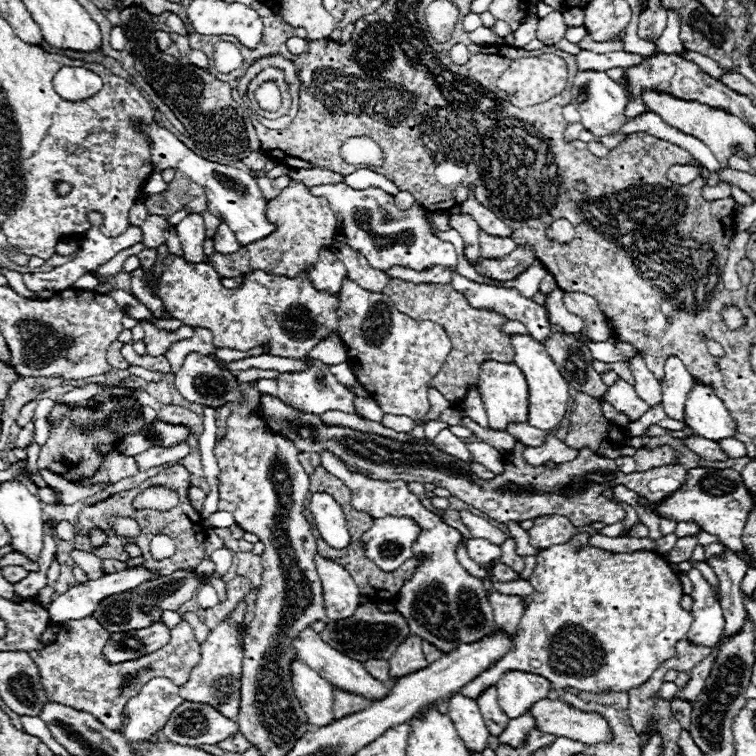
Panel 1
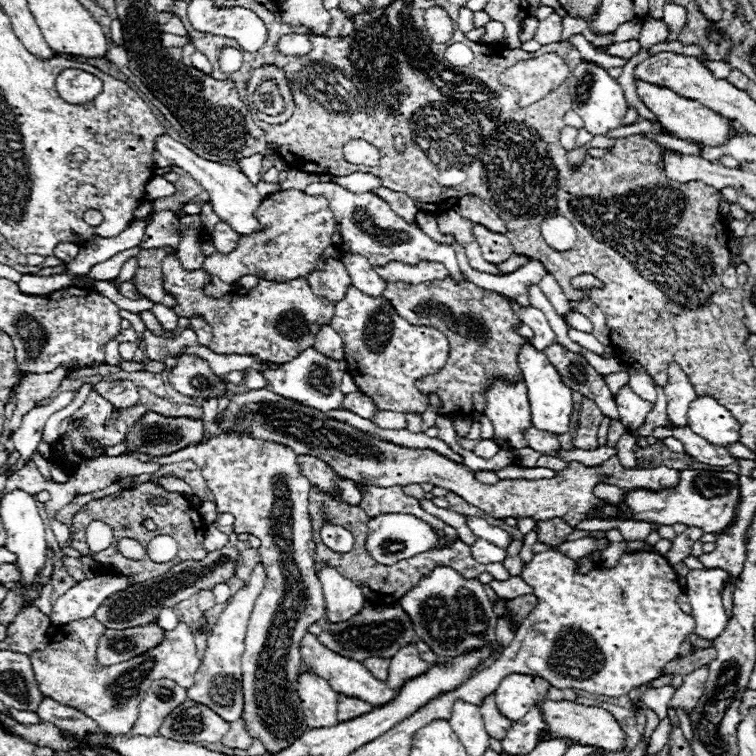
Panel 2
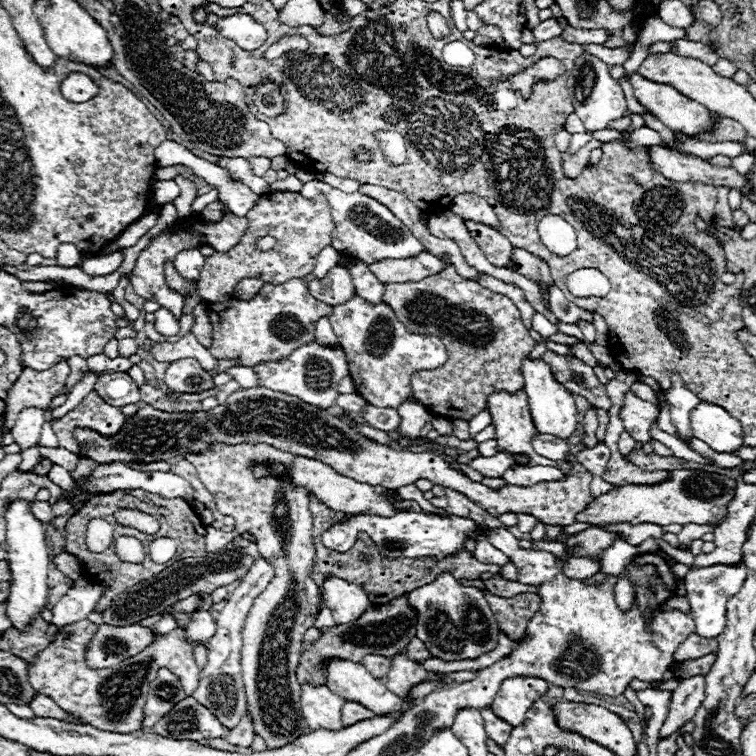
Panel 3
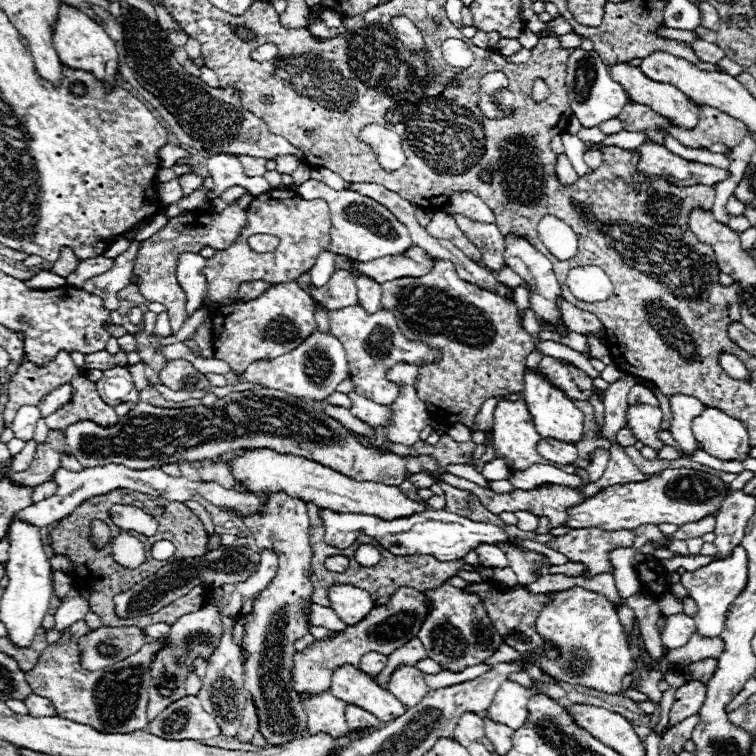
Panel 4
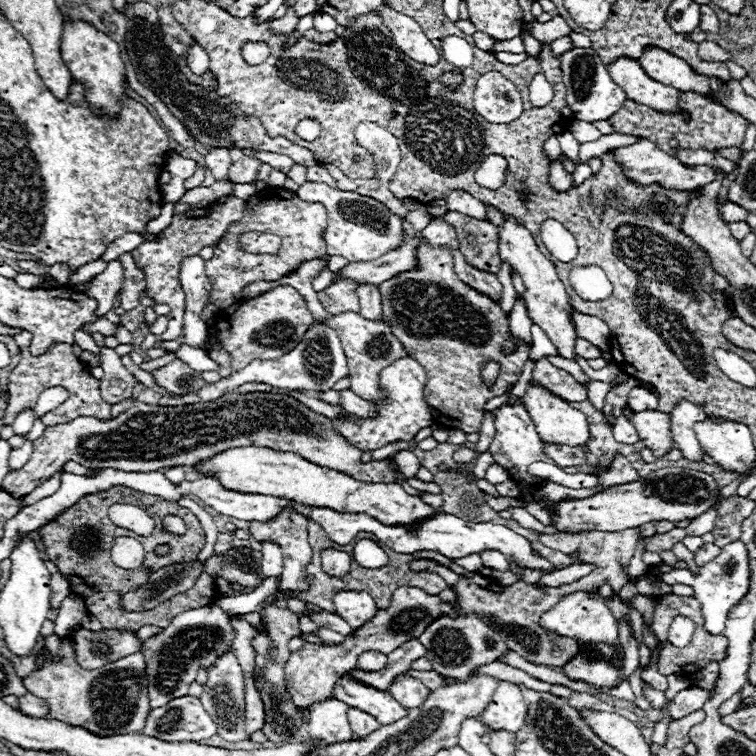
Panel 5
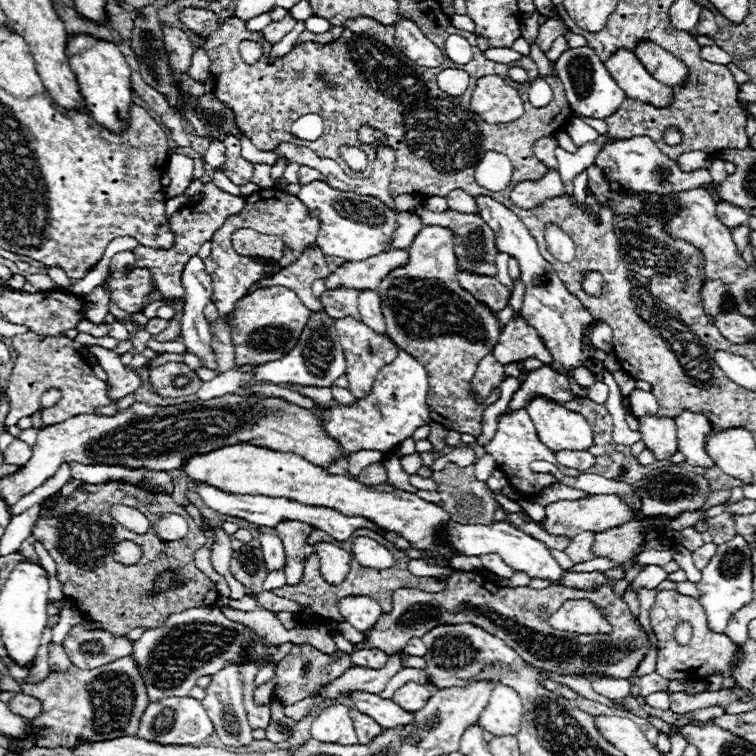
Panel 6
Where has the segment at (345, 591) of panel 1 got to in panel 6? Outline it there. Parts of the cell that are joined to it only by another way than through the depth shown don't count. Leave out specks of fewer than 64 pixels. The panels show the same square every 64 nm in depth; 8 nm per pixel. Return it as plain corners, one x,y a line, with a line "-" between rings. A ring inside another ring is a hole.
368,596
342,598
338,602
338,608
340,608
340,614
346,618
346,622
360,632
372,630
372,626
376,626
378,618
384,614
380,604

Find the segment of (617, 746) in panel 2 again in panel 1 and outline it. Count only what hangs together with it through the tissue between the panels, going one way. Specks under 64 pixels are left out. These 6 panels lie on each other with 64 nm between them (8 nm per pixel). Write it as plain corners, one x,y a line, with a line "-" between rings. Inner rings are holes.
544,698
544,702
536,702
530,712
536,718
538,730
554,736
572,738
586,746
594,746
594,742
608,742
608,738
612,738
612,728
602,714
572,708
562,700

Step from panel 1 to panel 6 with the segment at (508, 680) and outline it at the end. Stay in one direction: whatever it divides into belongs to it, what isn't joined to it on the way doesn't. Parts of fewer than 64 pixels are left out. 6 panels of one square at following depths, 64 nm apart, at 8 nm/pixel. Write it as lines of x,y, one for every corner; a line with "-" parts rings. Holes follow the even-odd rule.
496,684
496,688
492,690
492,698
488,700
488,706
478,718
478,726
484,726
484,730
492,736
514,736
520,730
522,710
524,708
518,694
504,684

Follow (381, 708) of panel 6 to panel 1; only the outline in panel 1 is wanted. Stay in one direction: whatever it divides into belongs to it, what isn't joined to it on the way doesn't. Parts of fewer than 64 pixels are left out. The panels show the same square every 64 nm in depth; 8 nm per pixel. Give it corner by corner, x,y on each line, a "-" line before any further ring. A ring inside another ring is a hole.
306,628
300,632
300,636
292,642
300,660
306,664
306,666
312,666
312,670
316,670
322,678
328,678
328,682
332,682
332,686
340,686
342,690
352,690
354,694
364,694
368,700
370,698
384,698
384,694
388,694
390,690
390,684
384,684
380,680
376,680
374,676
370,676
364,668
362,662
354,660
354,658
348,658
344,656
342,652
334,650
332,646
328,646
318,632
314,632
312,628

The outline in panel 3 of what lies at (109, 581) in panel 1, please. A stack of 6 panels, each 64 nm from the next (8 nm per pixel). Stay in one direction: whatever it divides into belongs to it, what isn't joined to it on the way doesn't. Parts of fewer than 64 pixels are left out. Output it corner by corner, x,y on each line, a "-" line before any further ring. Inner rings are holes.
84,578
76,580
72,584
72,588
54,606
52,624
56,624
58,628
64,628
72,622
84,620
90,612
94,612
94,606
100,596
102,596
102,586
92,584

